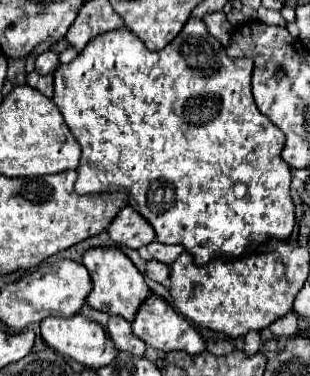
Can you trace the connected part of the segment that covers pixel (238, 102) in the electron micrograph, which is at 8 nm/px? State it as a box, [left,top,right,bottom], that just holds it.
[54,18,294,266]

